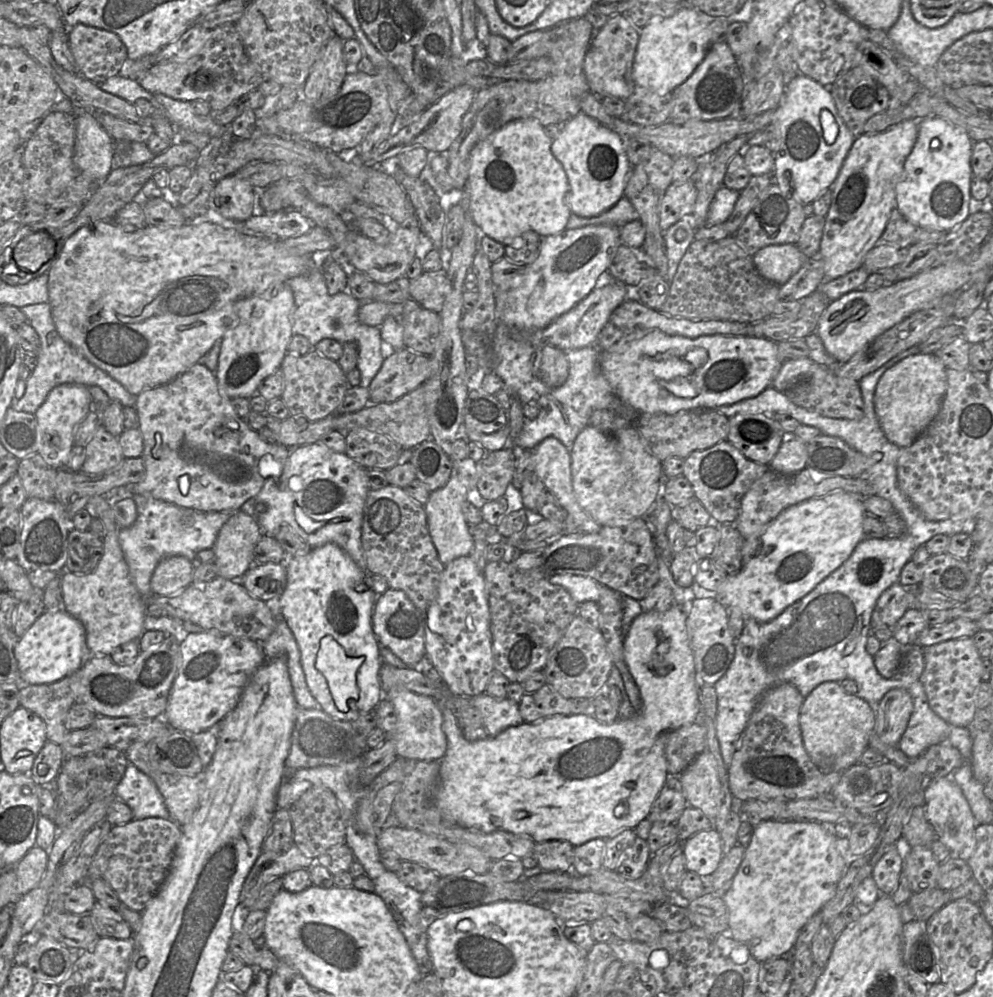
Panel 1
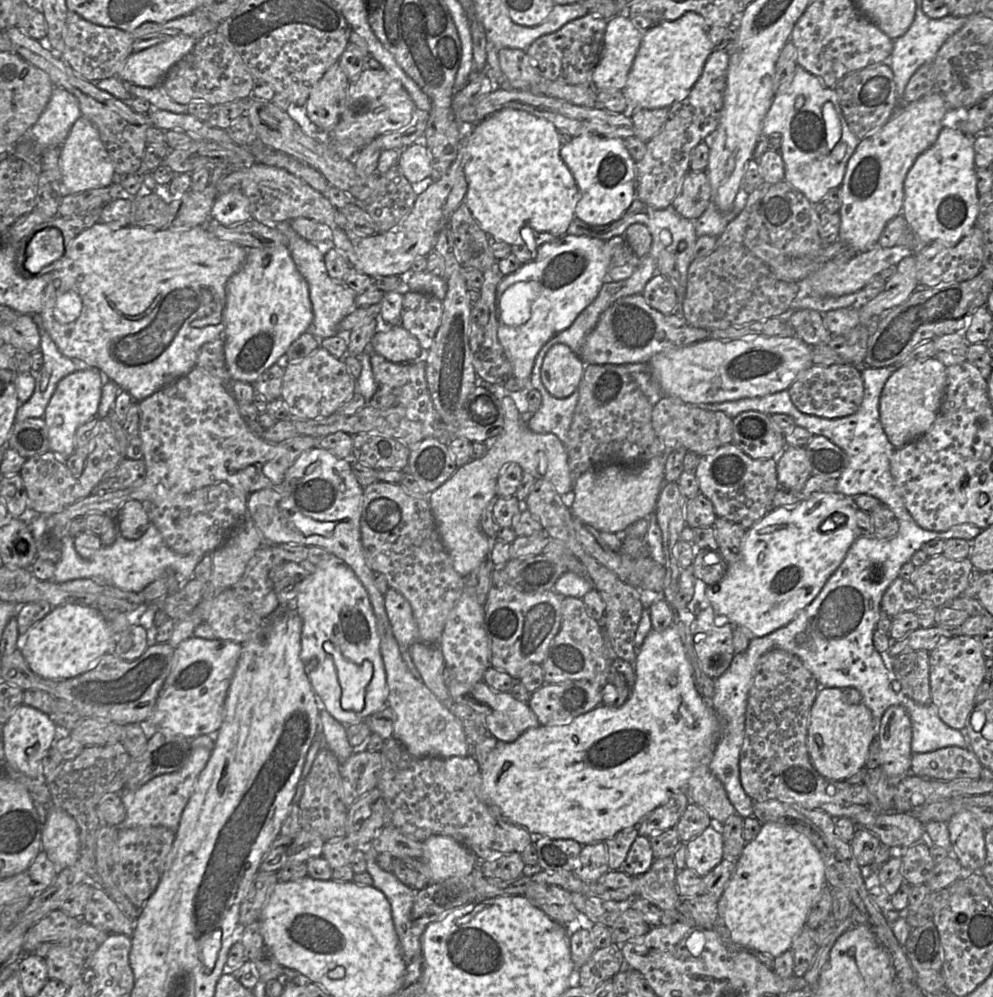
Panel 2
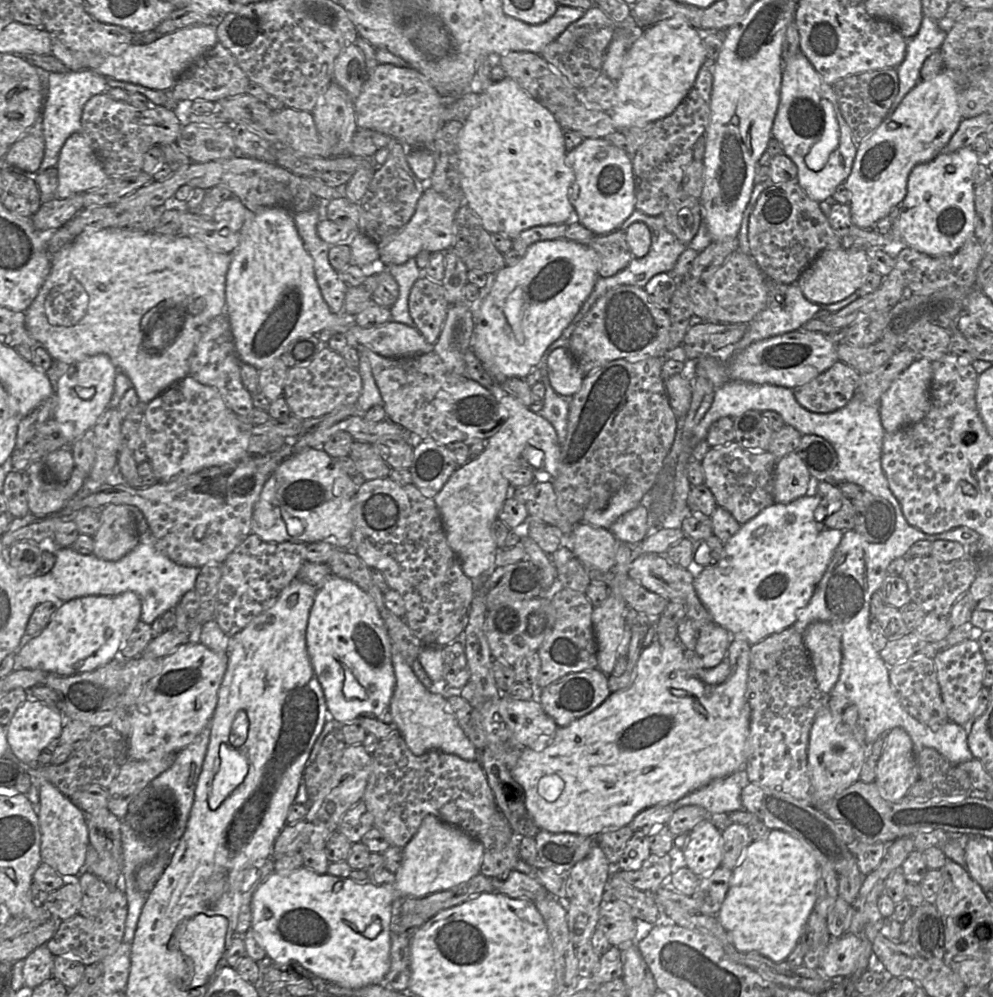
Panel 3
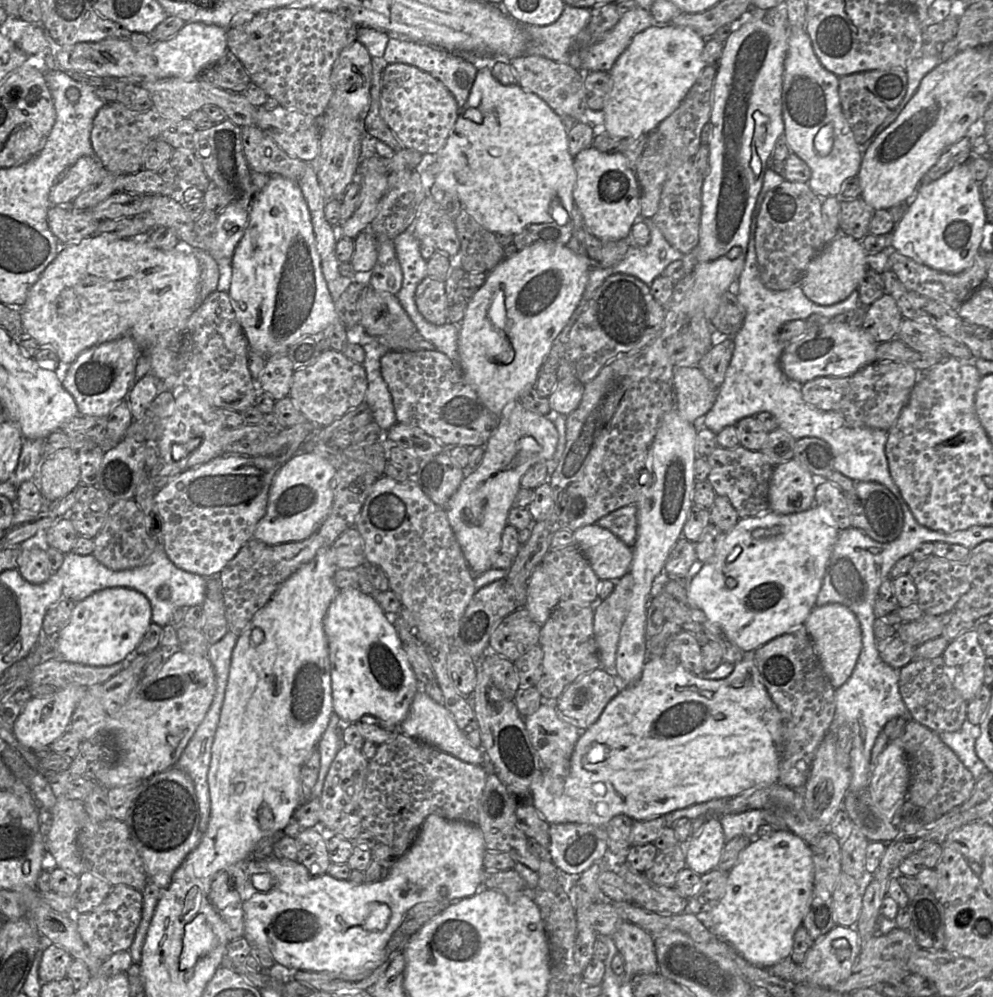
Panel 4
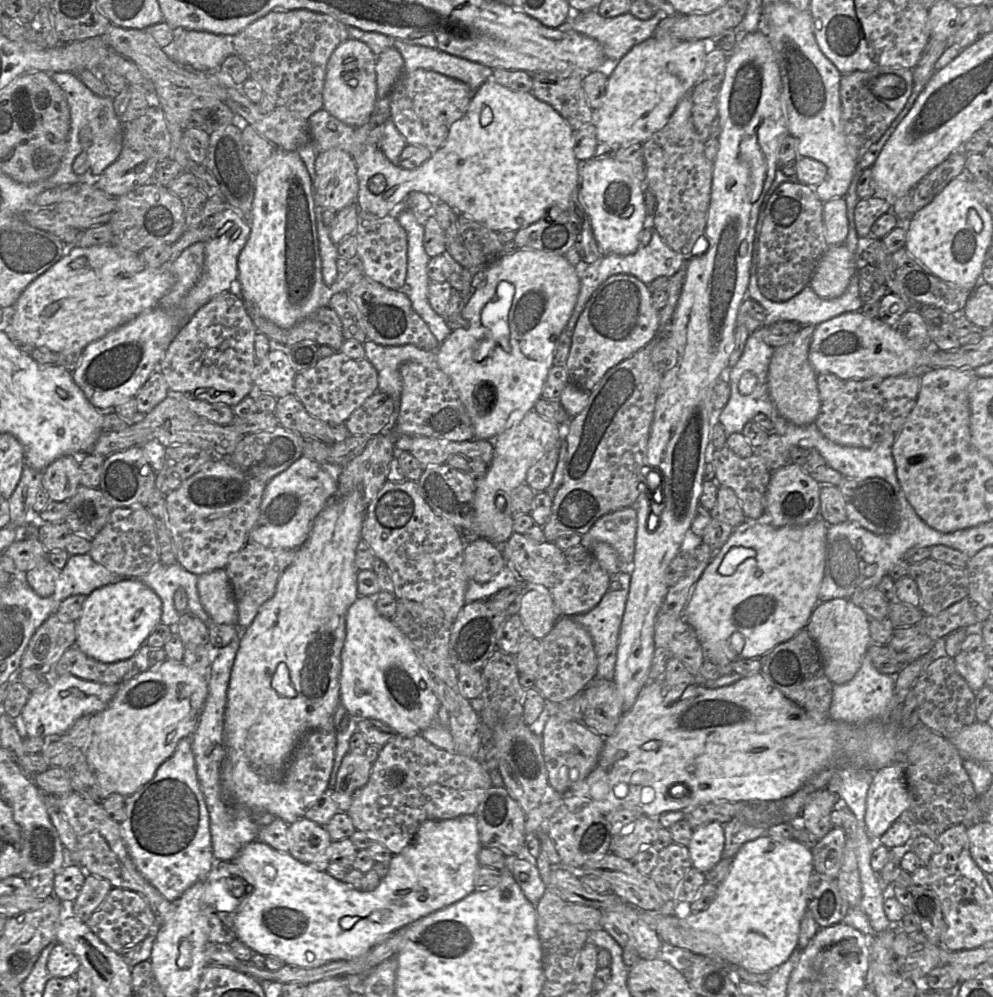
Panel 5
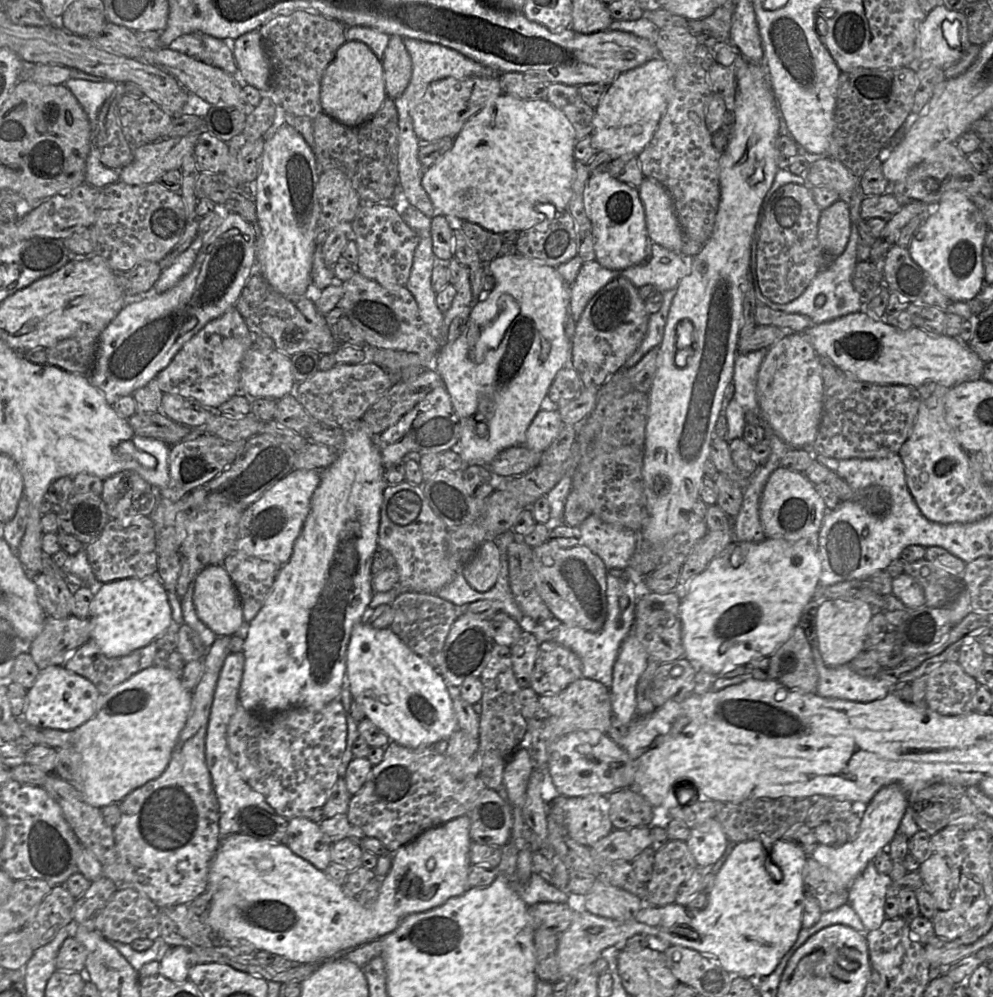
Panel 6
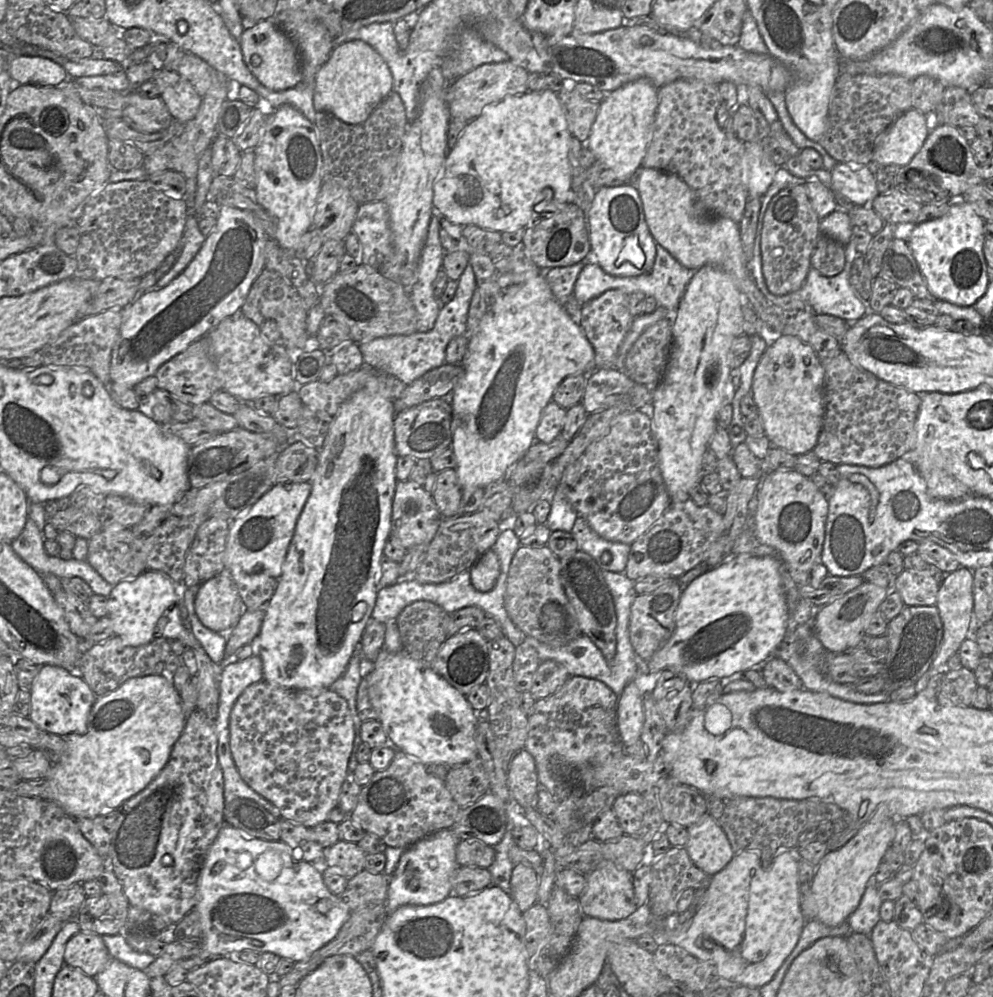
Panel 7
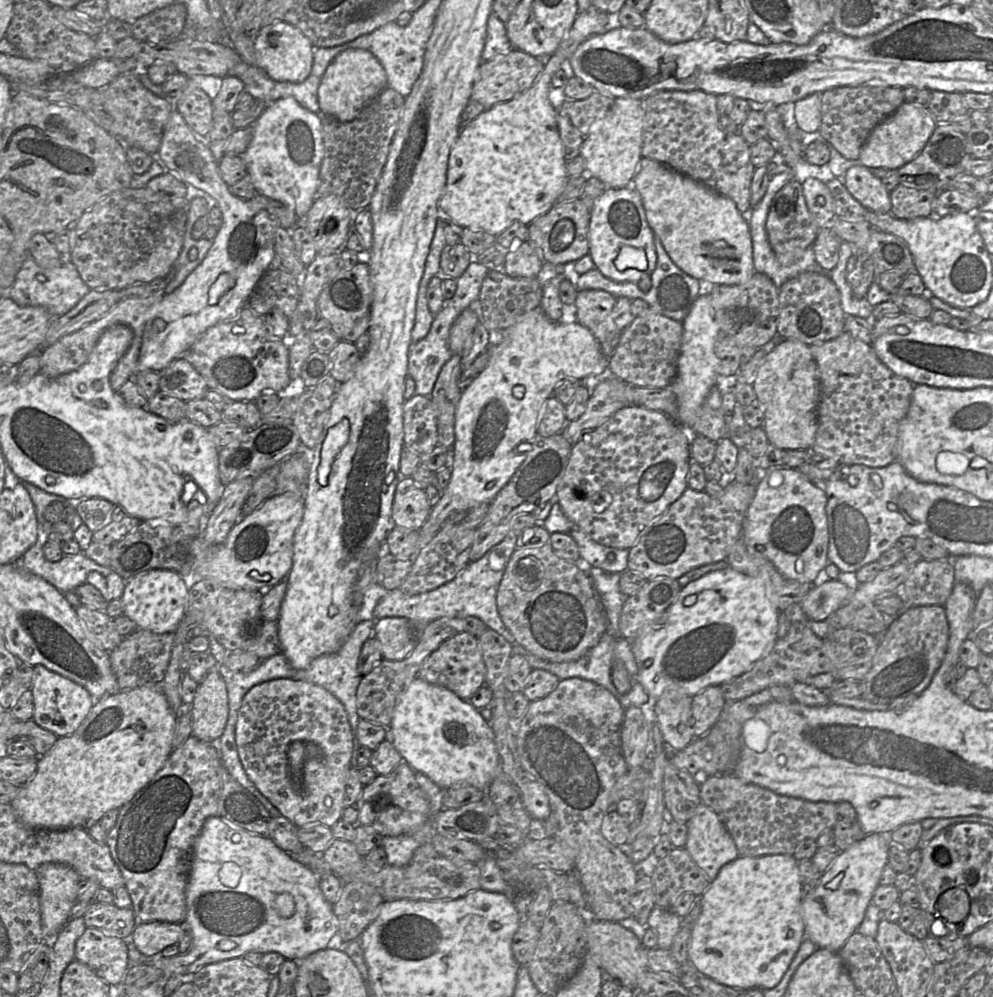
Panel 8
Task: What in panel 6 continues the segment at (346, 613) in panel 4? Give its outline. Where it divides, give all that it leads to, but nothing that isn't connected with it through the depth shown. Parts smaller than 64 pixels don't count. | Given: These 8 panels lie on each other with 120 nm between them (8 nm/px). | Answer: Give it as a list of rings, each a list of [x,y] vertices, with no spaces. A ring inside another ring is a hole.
[[[368,607],[363,620],[353,627],[347,649],[347,687],[353,700],[361,706],[365,717],[386,733],[390,742],[415,749],[432,746],[441,740],[448,740],[459,726],[447,683],[428,662],[414,653],[390,627],[384,629],[372,627],[368,621],[373,612],[374,609]]]

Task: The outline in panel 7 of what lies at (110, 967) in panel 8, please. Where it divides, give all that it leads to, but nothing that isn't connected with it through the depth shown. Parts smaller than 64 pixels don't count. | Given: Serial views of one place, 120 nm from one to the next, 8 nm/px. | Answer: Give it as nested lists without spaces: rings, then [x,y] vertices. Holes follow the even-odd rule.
[[[79,931],[69,939],[64,953],[66,965],[92,977],[101,972],[111,958],[102,936],[84,931]]]

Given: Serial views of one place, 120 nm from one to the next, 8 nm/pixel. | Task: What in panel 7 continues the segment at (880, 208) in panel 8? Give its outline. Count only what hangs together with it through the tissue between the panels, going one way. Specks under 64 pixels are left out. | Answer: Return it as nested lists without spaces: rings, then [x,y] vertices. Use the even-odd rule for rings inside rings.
[[[837,163],[831,170],[831,190],[839,200],[869,206],[879,195],[873,165]]]

